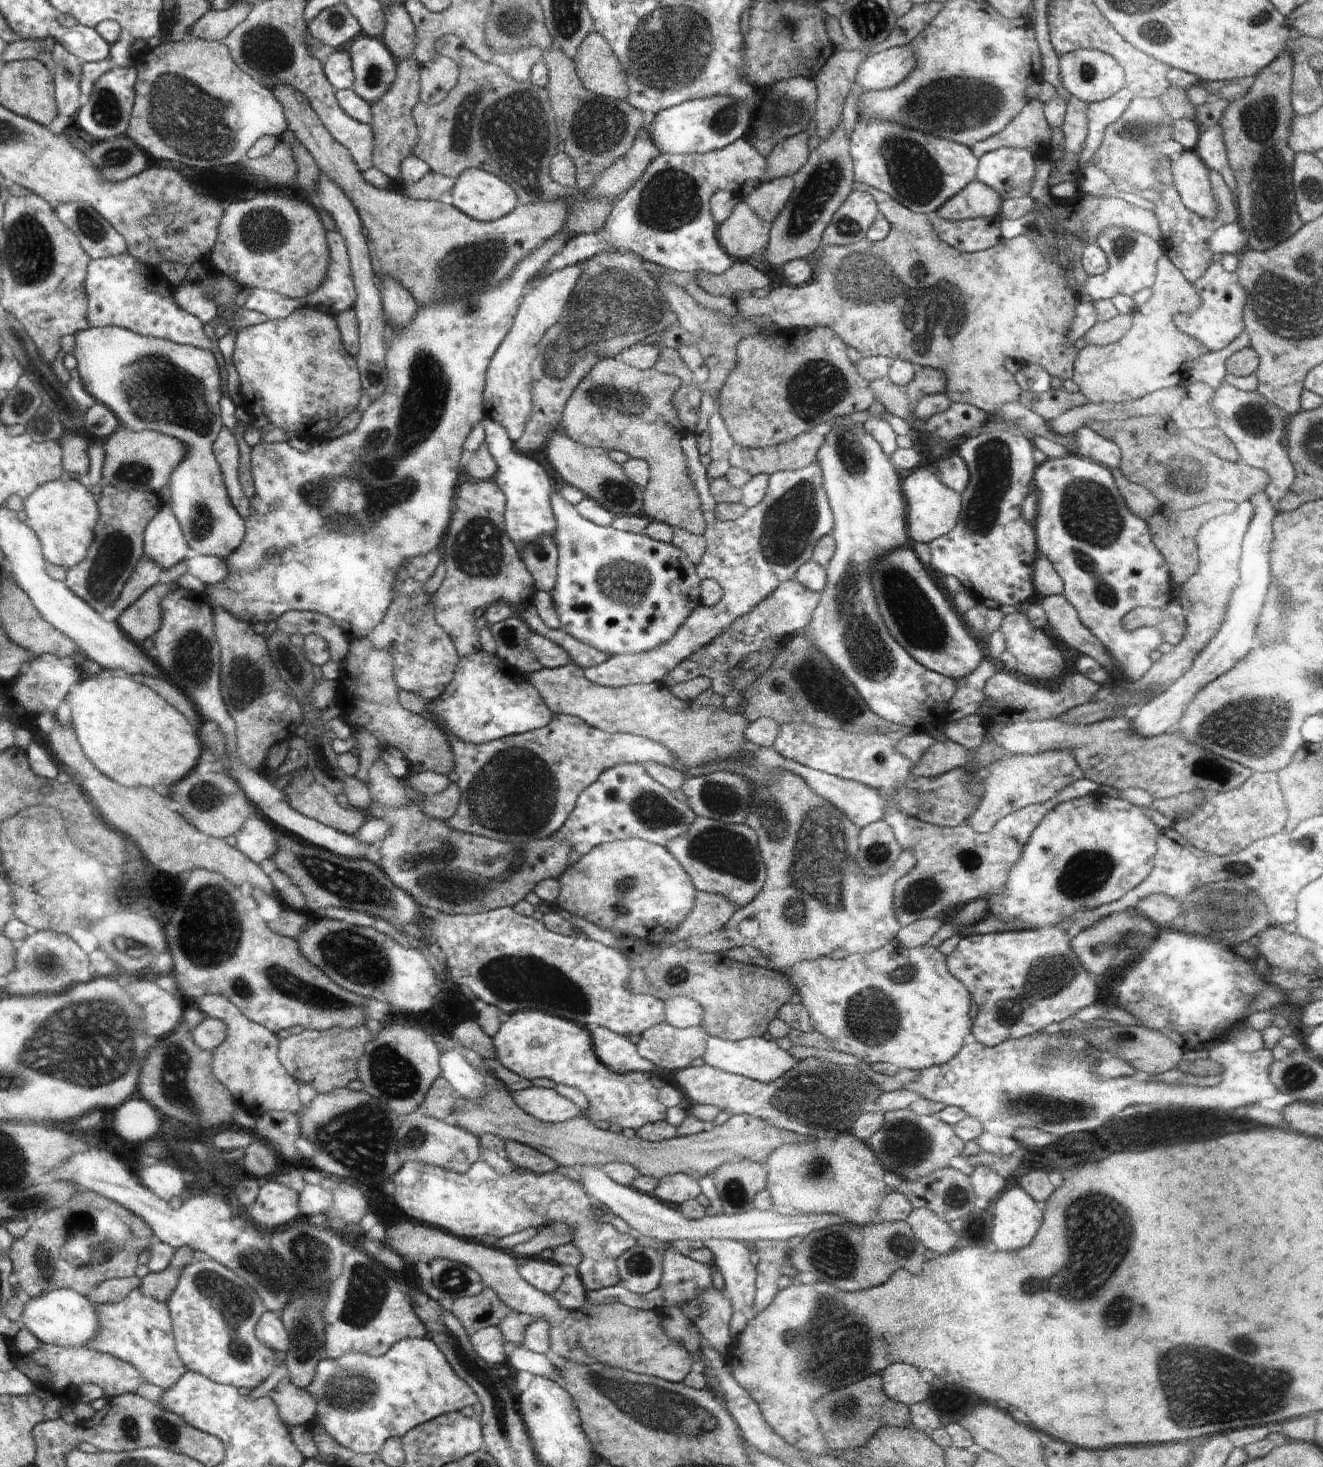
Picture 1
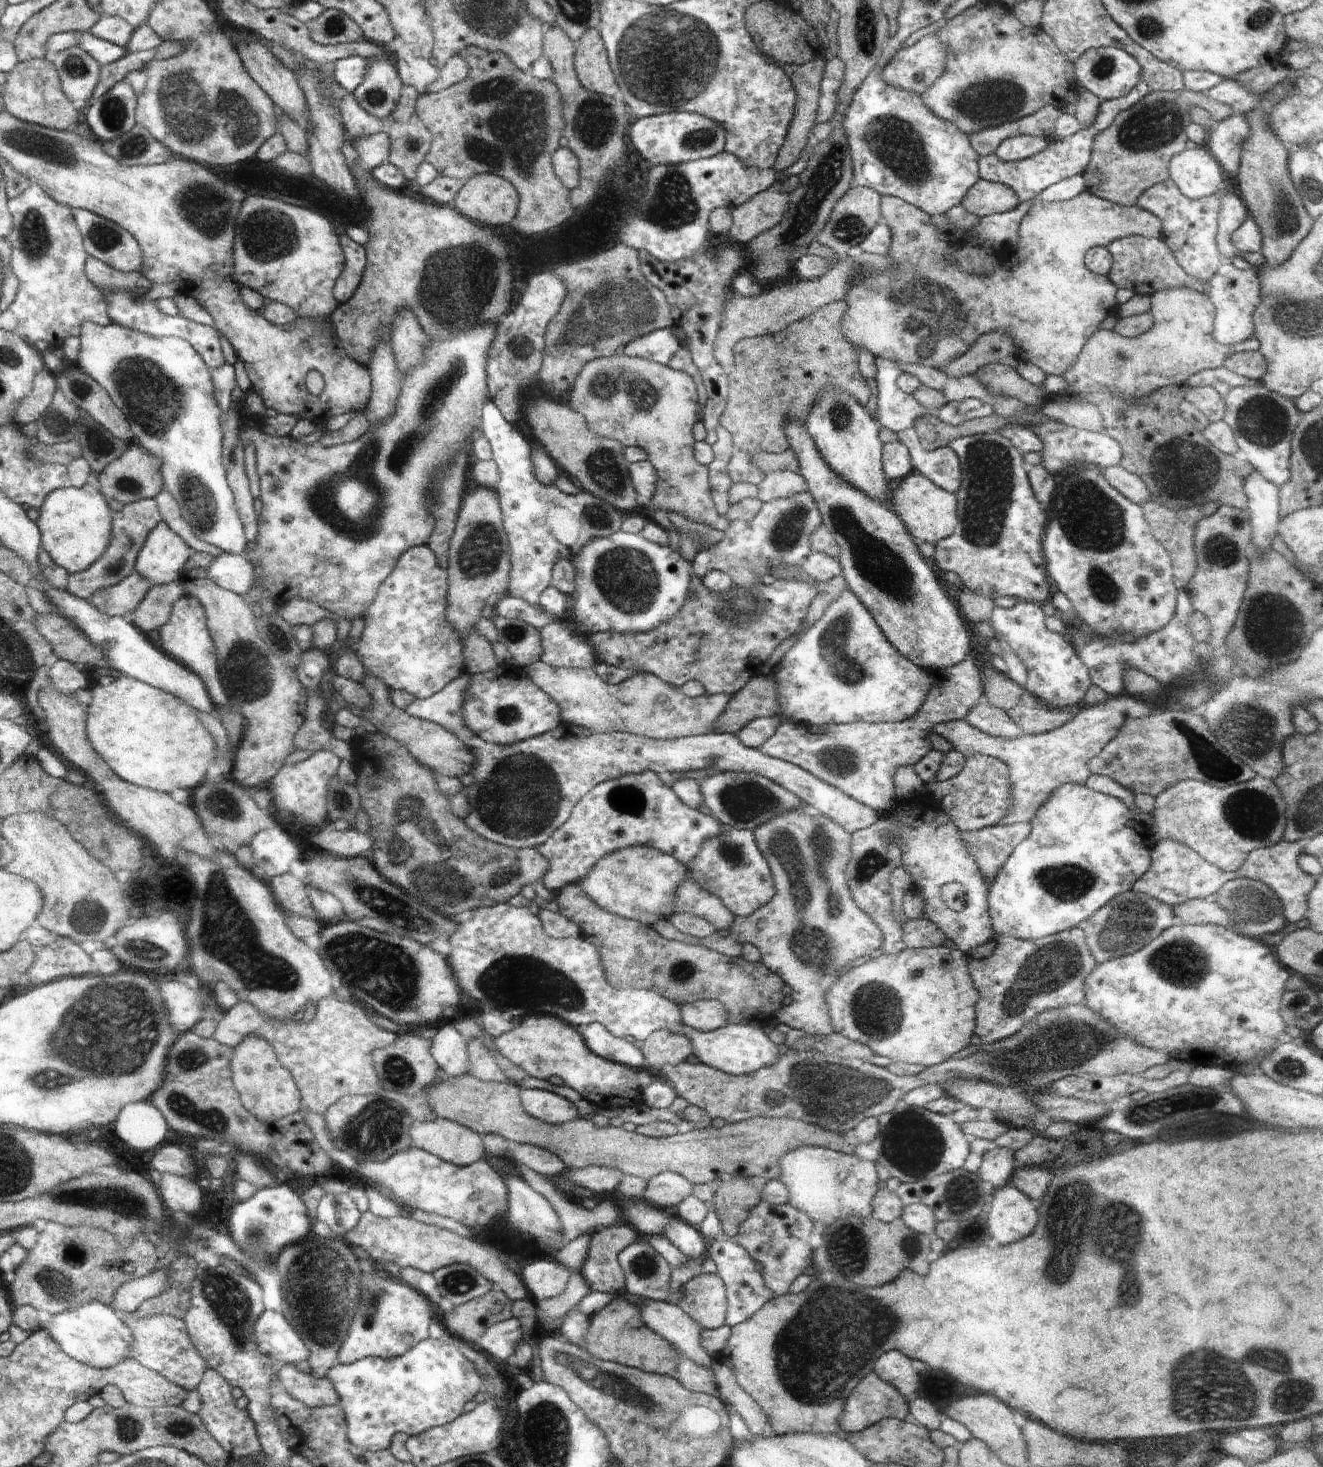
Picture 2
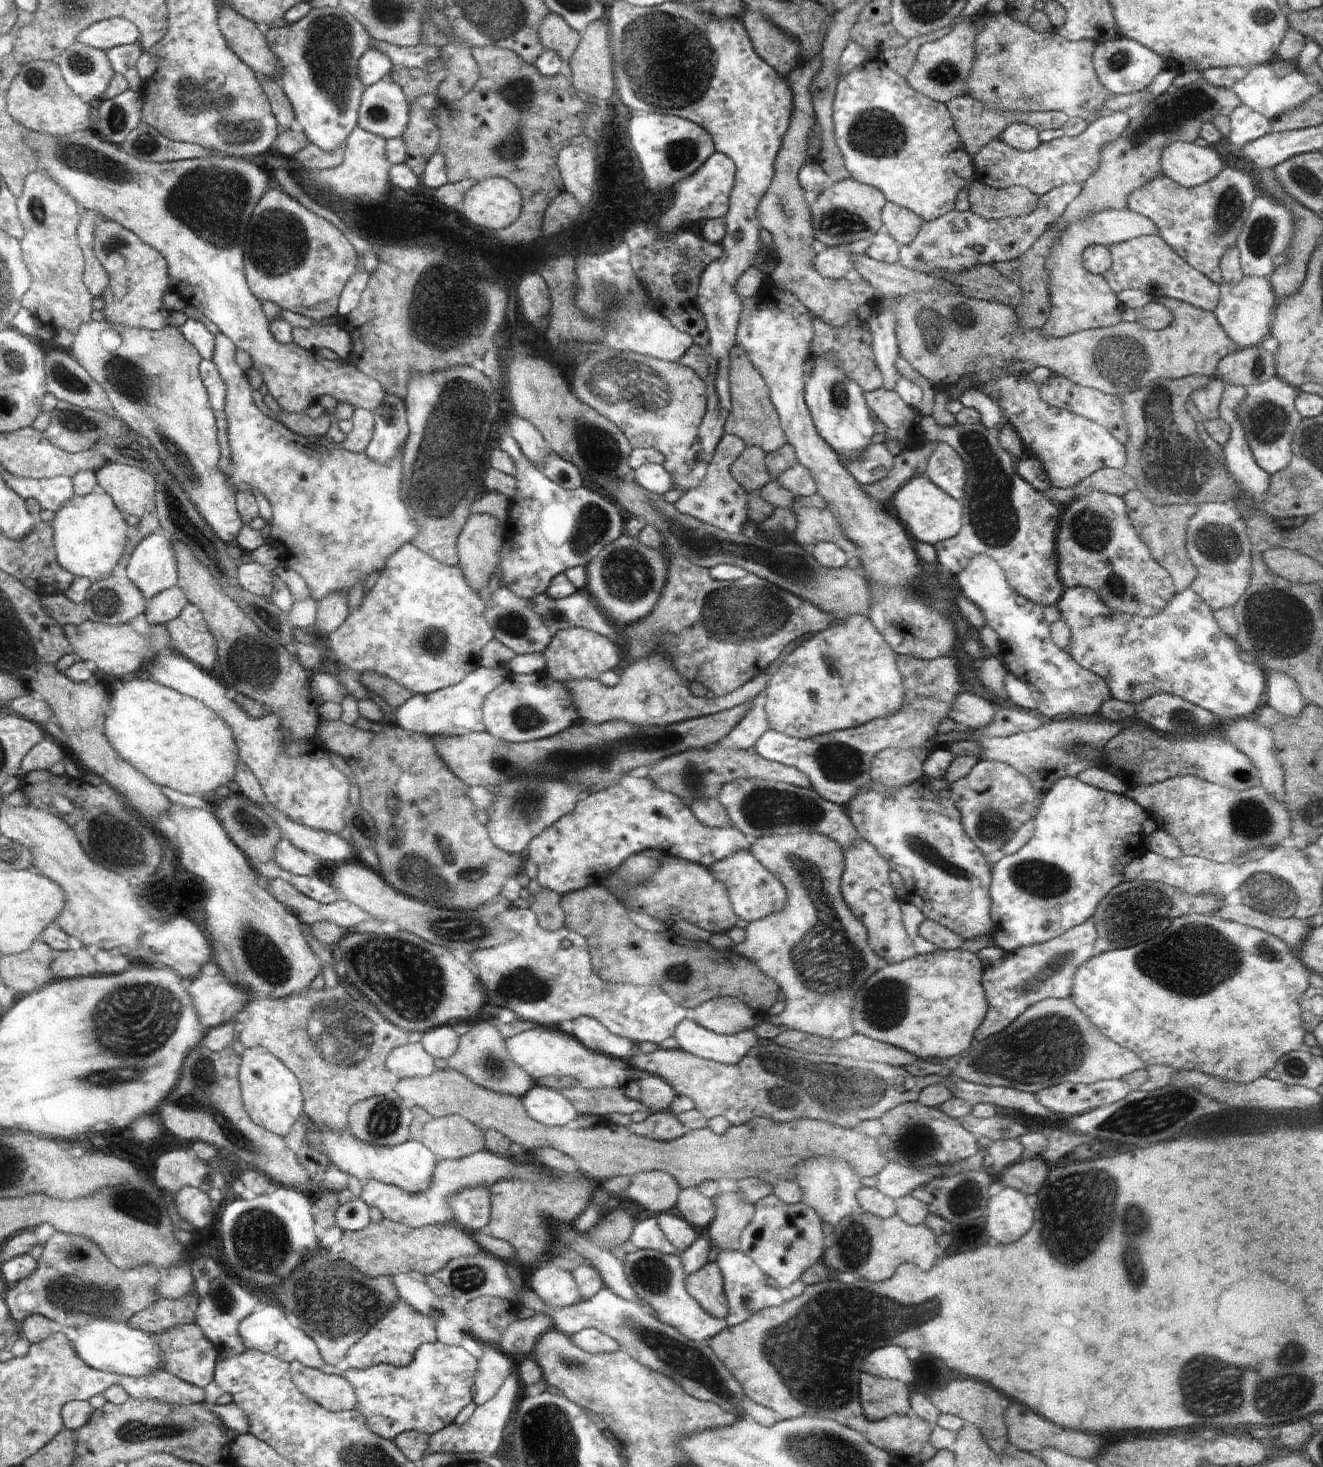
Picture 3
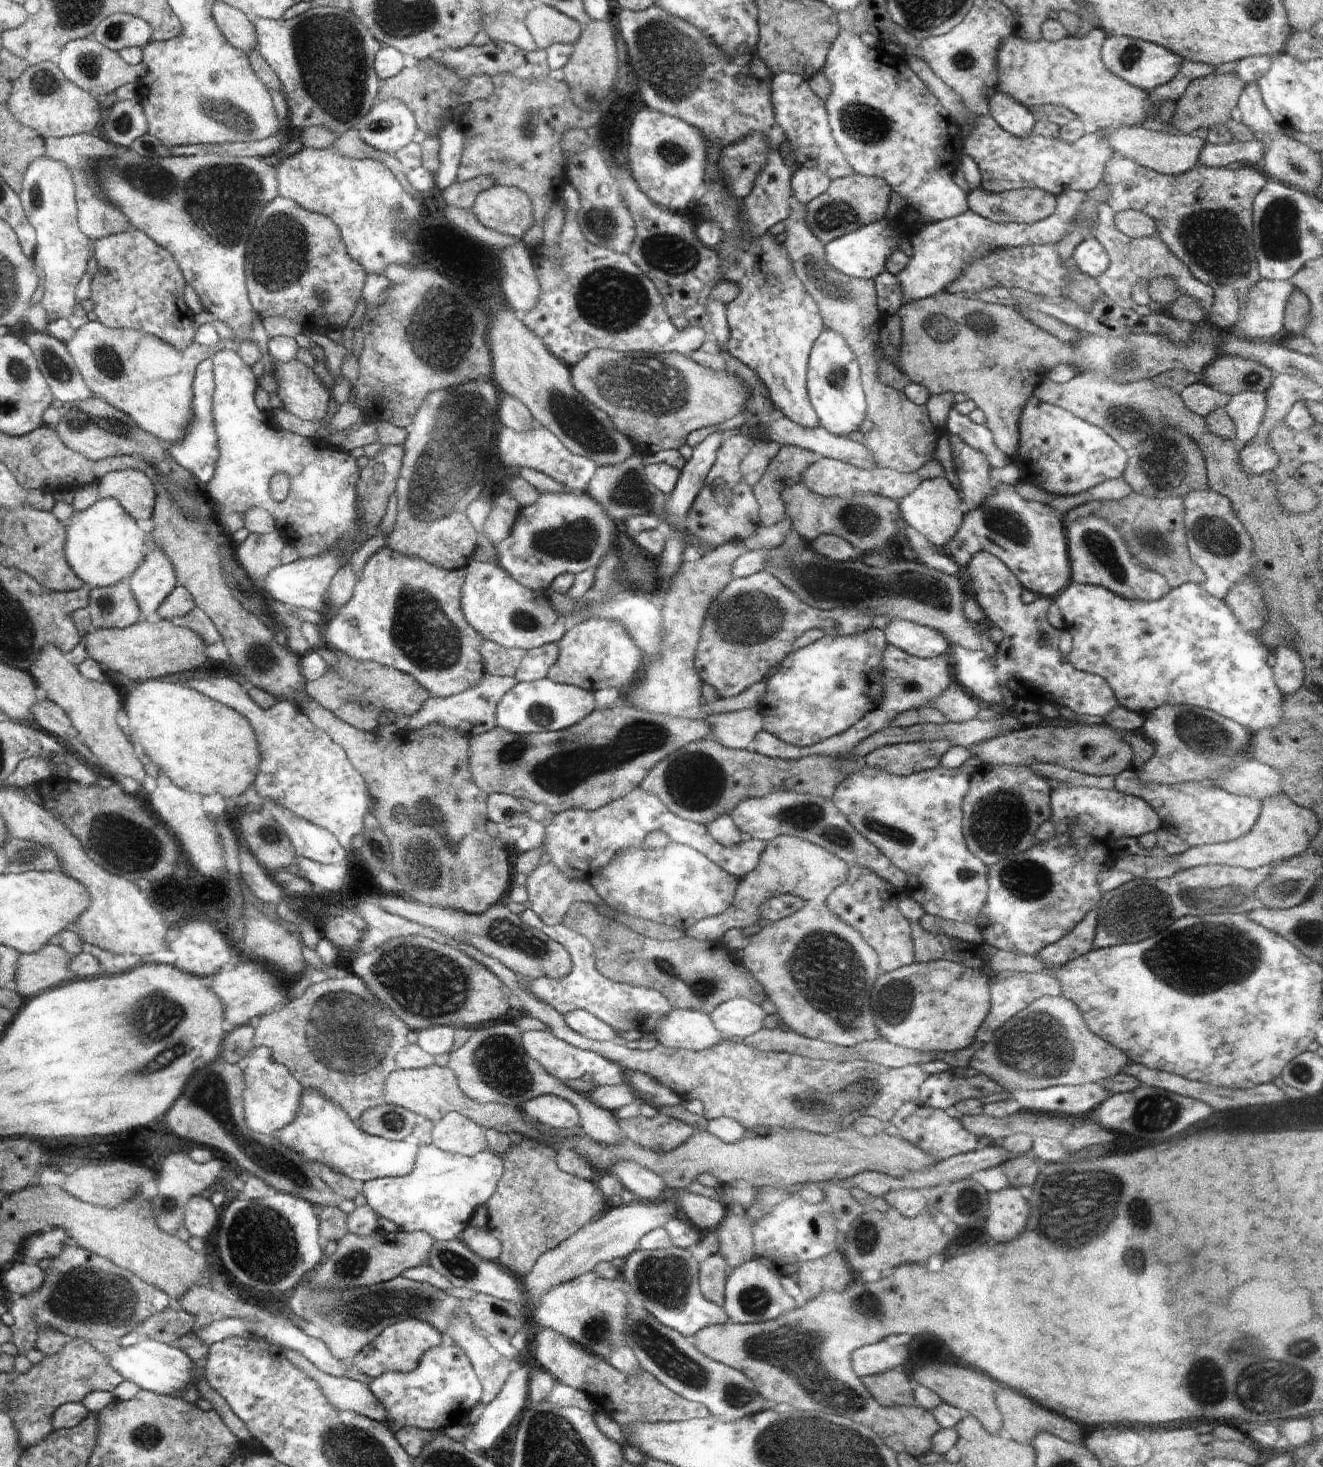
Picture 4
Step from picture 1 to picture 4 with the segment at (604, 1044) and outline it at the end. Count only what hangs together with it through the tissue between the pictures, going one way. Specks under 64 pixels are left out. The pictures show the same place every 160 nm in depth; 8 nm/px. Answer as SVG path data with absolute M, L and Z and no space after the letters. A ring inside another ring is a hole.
M577 1009L568 1011L562 1015L566 1024L574 1030L580 1032L586 1038L592 1038L593 1041L610 1041L614 1040L618 1034L617 1030L610 1028L609 1024L598 1020L596 1016L587 1010Z

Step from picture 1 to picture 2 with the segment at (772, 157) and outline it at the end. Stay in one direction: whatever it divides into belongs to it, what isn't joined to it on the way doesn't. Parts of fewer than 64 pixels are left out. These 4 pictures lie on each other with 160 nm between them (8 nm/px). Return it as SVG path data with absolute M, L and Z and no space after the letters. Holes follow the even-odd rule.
M822 56L798 66L783 67L791 78L794 90L797 92L797 106L795 108L794 118L788 127L787 135L778 151L776 162L773 164L773 169L777 173L784 173L789 166L792 166L801 157L809 136L814 130L814 119L816 118L816 112L818 112L818 99L820 98L820 82L822 82L826 73L826 61L825 57Z

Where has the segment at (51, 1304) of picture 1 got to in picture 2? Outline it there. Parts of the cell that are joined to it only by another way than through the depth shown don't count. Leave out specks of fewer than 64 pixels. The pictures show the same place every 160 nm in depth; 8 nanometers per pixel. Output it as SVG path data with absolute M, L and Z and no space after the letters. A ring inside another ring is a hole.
M90 1301L58 1314L50 1314L40 1309L36 1316L39 1327L47 1330L62 1351L78 1362L107 1369L130 1359L133 1354L132 1329L126 1321L118 1318L116 1310L108 1305Z

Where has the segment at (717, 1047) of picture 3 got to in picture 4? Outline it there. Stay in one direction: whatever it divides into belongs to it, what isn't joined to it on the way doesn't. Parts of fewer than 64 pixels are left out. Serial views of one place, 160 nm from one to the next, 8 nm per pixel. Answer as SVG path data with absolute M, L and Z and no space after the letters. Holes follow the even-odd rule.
M672 1010L670 1016L662 1020L662 1028L658 1028L656 1038L666 1048L672 1046L684 1050L706 1050L726 1039L710 1022L711 1018L702 1012Z

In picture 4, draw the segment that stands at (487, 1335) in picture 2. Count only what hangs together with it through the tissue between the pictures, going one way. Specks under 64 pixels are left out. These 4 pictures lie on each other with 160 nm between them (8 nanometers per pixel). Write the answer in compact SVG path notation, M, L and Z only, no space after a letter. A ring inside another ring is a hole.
M586 1273L549 1290L542 1298L534 1316L542 1328L551 1328L568 1340L608 1361L611 1347L627 1345L625 1342L625 1316L630 1298L622 1290L626 1283L622 1277L603 1279L596 1273Z

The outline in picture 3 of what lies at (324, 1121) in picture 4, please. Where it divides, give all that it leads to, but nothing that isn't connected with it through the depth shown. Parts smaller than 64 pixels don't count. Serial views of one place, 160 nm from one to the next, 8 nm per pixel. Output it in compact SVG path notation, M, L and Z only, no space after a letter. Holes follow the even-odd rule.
M312 1126L312 1130L305 1135L309 1144L324 1151L342 1172L362 1182L374 1179L406 1189L408 1192L422 1192L430 1186L432 1172L436 1166L436 1156L420 1142L406 1142L398 1146L374 1146L374 1144L366 1144L364 1140L358 1140L356 1136L322 1130L318 1126Z

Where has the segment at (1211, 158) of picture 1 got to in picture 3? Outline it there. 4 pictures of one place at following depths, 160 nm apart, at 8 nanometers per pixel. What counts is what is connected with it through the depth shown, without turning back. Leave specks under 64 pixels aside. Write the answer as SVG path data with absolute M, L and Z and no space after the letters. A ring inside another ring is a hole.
M1241 104L1229 117L1230 134L1227 138L1231 144L1230 148L1238 156L1244 143L1273 132L1273 122L1245 104Z

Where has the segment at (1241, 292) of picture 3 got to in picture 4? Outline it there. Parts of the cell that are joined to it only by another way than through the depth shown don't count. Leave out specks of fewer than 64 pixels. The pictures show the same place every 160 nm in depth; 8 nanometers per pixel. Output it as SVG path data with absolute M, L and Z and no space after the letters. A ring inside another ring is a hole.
M1262 279L1248 294L1248 306L1239 308L1239 319L1225 333L1245 339L1270 341L1282 330L1287 300L1295 286L1289 281Z

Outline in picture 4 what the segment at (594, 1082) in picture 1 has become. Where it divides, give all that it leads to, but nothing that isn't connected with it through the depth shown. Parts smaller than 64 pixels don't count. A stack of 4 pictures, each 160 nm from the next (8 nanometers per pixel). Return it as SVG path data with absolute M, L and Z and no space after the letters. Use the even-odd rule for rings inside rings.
M549 1030L523 1032L522 1046L530 1059L542 1064L542 1068L553 1077L558 1077L558 1080L576 1080L588 1073L598 1085L622 1085L624 1082L620 1070L612 1064L612 1061L608 1062L606 1057L602 1058L598 1053L576 1048L555 1037Z

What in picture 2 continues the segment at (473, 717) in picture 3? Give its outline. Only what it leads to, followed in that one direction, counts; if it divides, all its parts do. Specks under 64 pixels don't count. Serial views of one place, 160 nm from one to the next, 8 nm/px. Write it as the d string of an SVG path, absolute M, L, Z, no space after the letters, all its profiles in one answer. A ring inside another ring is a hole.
M464 672L431 697L415 698L406 707L406 712L409 712L411 717L436 723L445 730L454 733L460 740L465 741L477 756L477 764L470 772L474 776L475 782L467 787L464 792L469 797L471 808L470 814L464 820L480 836L498 844L527 849L545 843L554 834L554 831L558 830L568 820L574 805L578 804L580 799L587 792L590 792L594 786L604 783L608 779L646 771L655 772L664 778L666 774L685 773L686 771L700 769L709 770L711 774L734 771L735 773L745 772L762 775L787 788L787 791L793 792L799 799L804 800L813 811L832 819L849 833L870 826L881 816L879 812L869 809L865 804L854 800L851 796L836 787L830 786L827 782L821 781L807 770L792 763L769 757L760 749L745 747L736 735L730 733L704 733L703 735L686 735L677 739L662 740L620 731L595 733L587 728L566 724L563 720L553 731L545 732L544 735L539 737L532 737L511 745L495 745L486 742L475 732L472 732L463 717L464 697L470 683L471 675Z

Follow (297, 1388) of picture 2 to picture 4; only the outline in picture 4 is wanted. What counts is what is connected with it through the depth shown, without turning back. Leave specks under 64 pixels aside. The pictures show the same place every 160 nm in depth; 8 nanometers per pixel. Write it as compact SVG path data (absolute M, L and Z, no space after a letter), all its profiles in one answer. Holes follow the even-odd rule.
M286 1349L283 1352L307 1377L321 1385L321 1391L325 1393L337 1409L354 1411L372 1420L384 1423L384 1420L386 1420L384 1408L370 1394L366 1384L348 1380L348 1377L338 1378L326 1374L317 1366L314 1366L307 1358L304 1358L298 1351Z

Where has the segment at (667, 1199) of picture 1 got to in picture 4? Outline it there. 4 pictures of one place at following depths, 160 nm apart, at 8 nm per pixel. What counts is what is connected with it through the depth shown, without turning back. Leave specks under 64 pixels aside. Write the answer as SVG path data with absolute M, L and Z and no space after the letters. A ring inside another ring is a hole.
M630 1159L618 1161L610 1170L621 1180L624 1188L635 1194L637 1200L654 1202L667 1192L660 1175L646 1170L645 1166L636 1161Z

